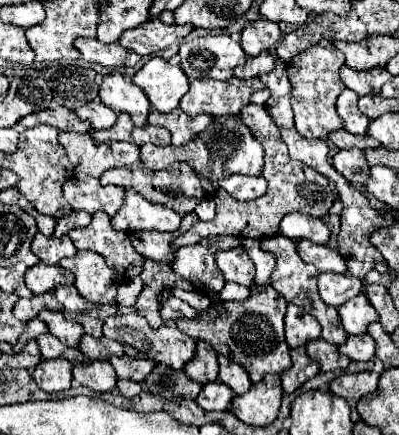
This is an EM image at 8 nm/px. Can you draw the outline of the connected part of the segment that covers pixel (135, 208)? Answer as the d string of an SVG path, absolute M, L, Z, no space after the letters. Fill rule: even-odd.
M125 191L125 201L117 215L111 219L111 225L119 231L175 231L181 225L181 217L165 205L149 203L137 191Z

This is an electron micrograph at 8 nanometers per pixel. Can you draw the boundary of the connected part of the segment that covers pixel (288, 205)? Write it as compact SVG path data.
M247 105L247 107L243 107L241 121L243 121L243 125L249 127L253 137L265 149L263 177L269 183L267 195L263 195L263 197L259 197L255 201L243 203L243 201L233 199L227 191L219 189L215 193L215 203L217 203L215 219L211 219L207 223L205 221L197 221L185 235L179 235L171 243L173 253L181 245L189 245L189 243L195 243L199 239L213 237L213 235L235 235L235 237L249 235L249 237L255 237L255 239L265 239L265 237L271 237L271 235L279 233L279 223L281 223L285 213L299 211L299 213L307 213L307 215L313 215L313 217L323 217L329 211L329 207L333 205L335 191L331 189L329 181L319 171L315 171L313 167L307 167L305 163L299 163L299 161L289 157L287 145L283 143L279 131L277 131L271 115L267 115L265 107L261 107L261 105Z

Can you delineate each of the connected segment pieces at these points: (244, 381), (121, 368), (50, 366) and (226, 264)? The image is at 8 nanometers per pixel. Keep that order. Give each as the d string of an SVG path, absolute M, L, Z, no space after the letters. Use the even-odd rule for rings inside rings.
M219 357L219 379L231 387L237 395L243 395L249 391L251 387L251 379L247 375L247 371L239 365L239 363L233 363L231 359L225 359L225 357Z
M123 355L123 357L111 357L109 363L113 365L117 377L131 379L131 381L139 381L139 383L155 367L155 363L149 361L149 359L129 359L127 355Z
M67 359L41 361L33 371L33 379L47 393L67 391L71 387L71 369L73 365Z
M241 247L217 251L215 263L223 271L225 281L233 281L233 283L239 283L243 287L251 287L255 267L253 267L253 261L249 259L249 255Z

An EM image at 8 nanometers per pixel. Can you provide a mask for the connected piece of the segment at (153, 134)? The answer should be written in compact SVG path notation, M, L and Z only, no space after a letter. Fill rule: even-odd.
M149 125L149 143L153 143L153 145L171 145L171 135L165 127L151 127Z

